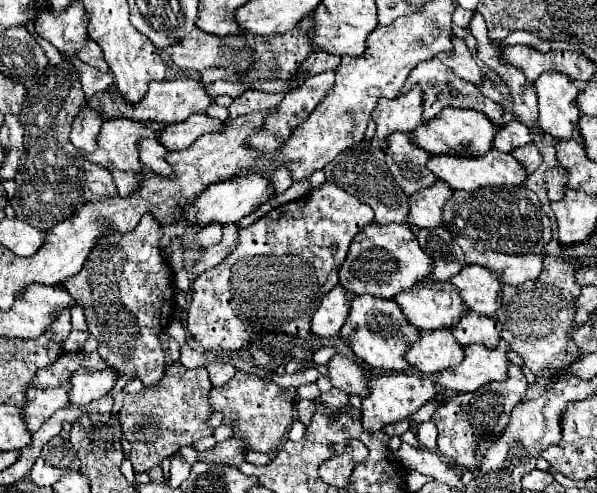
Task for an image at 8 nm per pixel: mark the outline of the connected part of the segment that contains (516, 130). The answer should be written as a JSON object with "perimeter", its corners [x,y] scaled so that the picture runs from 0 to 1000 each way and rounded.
{"perimeter":[[[851,247],[844,260],[838,260],[838,268],[831,272],[831,284],[824,288],[824,300],[838,304],[838,308],[854,308],[868,296],[878,296],[888,288],[888,268],[874,247]]]}

